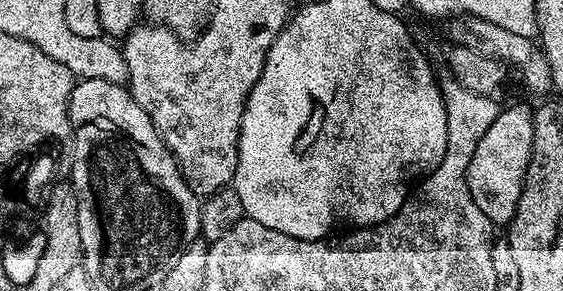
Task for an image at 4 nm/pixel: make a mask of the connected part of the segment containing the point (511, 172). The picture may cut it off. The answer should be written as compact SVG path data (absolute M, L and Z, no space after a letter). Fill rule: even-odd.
M509 105L506 109L504 106L498 112L495 123L487 127L483 139L479 139L475 155L471 155L471 163L467 167L467 187L479 211L483 211L494 226L508 226L519 207L533 150L533 115L534 110L525 105Z

